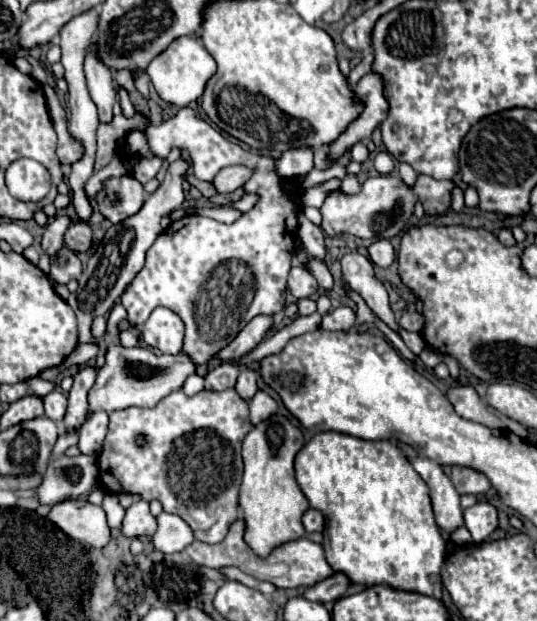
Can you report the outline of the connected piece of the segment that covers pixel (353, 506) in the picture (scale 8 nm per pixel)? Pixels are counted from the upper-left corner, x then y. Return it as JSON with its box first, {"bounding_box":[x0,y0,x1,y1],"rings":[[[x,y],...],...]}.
{"bounding_box":[295,432,447,600],"rings":[[[319,432],[297,454],[295,472],[309,504],[315,502],[313,506],[327,518],[323,548],[335,572],[343,572],[353,584],[385,584],[393,590],[417,592],[441,600],[441,564],[445,560],[447,542],[435,524],[427,484],[395,444],[389,440],[361,440],[341,432]]]}

